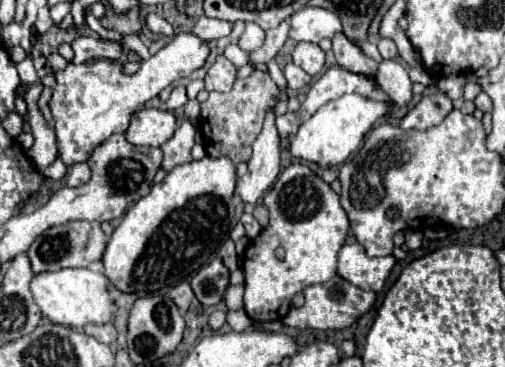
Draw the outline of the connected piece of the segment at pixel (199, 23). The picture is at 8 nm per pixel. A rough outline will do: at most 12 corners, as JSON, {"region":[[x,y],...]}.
{"region":[[199,17],[193,33],[201,39],[219,39],[233,25],[219,19]]}

